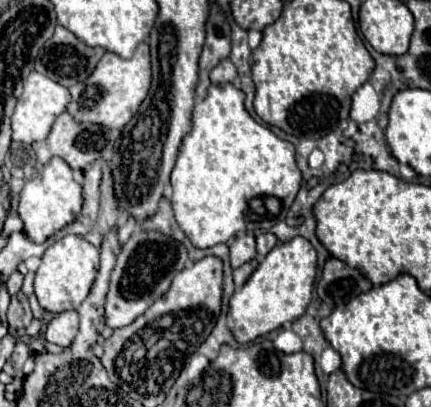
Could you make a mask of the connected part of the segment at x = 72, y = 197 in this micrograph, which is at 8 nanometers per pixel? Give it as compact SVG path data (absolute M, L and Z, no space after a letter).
M53 157L31 179L25 181L19 199L19 217L23 219L25 233L35 243L43 243L55 231L69 225L75 219L75 215L81 211L81 205L83 205L83 189L73 179L71 167L65 161L61 161L61 157Z

